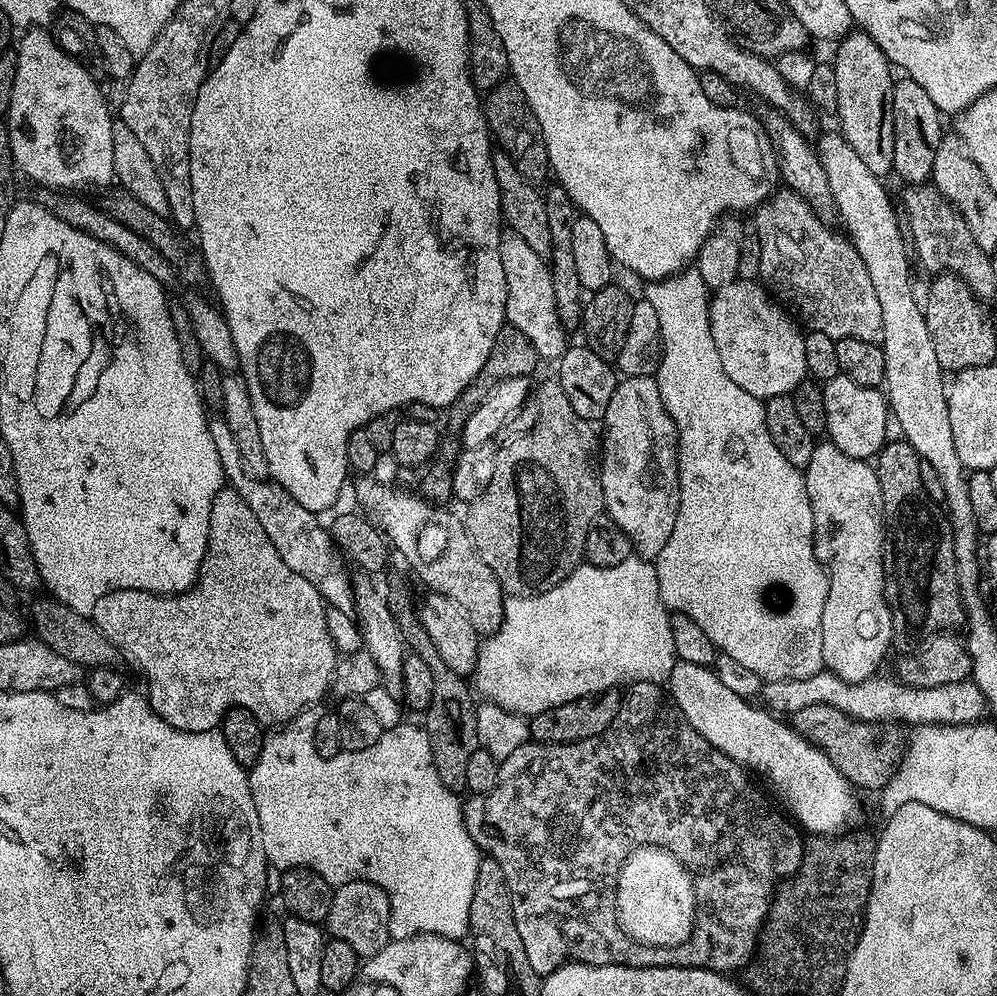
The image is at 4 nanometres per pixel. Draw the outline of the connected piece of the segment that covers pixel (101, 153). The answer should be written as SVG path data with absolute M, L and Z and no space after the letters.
M32 26L15 45L16 73L14 74L14 94L10 98L6 123L12 163L33 180L33 185L49 190L69 190L79 184L113 183L114 138L112 121L114 112L104 101L104 92L96 85L91 71L79 64L66 50L56 44L47 27Z

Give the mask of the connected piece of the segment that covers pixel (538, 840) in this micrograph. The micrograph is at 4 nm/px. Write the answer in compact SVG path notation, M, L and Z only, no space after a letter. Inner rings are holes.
M650 682L631 685L623 693L620 709L614 722L610 722L610 726L606 726L602 734L573 744L529 742L518 747L518 750L505 760L499 761L499 771L497 785L492 790L480 795L469 795L469 800L463 801L464 825L481 853L484 856L492 856L494 862L502 866L502 874L506 874L506 886L510 890L510 898L514 906L514 926L518 926L522 946L526 946L526 962L537 977L549 976L554 970L558 970L563 964L569 962L593 964L594 966L625 964L631 968L653 968L654 966L708 968L711 972L725 974L739 973L753 963L758 952L760 933L767 921L768 910L772 907L773 895L781 882L794 876L800 869L800 864L804 861L806 840L801 829L795 823L789 822L783 811L775 812L768 805L767 798L762 793L756 792L755 786L748 781L749 773L741 764L734 762L726 754L722 754L722 750L710 746L710 742L706 742L706 738L702 738L702 734L698 734L698 730L690 726L682 710L661 685ZM640 840L660 840L660 844L672 844L672 848L676 848L676 852L680 852L680 856L684 856L684 860L692 864L692 872L696 872L694 875L696 920L693 932L688 940L676 947L640 944L624 932L622 926L611 918L609 911L596 912L596 892L612 884L612 872L616 872L616 864L620 864L620 856L624 856L624 852L628 852L632 844L640 844Z

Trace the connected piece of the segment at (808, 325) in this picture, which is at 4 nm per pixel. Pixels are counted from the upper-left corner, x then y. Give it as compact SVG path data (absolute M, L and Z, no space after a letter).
M773 191L767 201L754 212L754 230L762 242L759 279L773 297L779 298L795 313L805 329L826 334L834 341L842 338L862 338L862 342L880 344L884 339L882 306L878 304L874 282L870 282L870 274L866 274L866 266L858 250L852 245L851 240L843 235L835 236L826 225L820 224L819 218L816 217L819 216L817 209L811 208L797 192L783 191Z

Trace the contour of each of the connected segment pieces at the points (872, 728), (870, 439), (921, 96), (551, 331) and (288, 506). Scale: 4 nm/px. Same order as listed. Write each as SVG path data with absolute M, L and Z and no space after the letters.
M806 706L791 716L790 723L798 734L802 734L811 744L817 744L857 789L883 790L904 761L906 736L896 729L899 727L895 723L871 724L856 720L842 710L834 710L834 706Z
M835 376L823 381L824 401L826 402L826 426L824 432L830 443L842 454L850 454L850 458L871 461L889 439L887 422L890 409L885 393L880 388L858 386L845 376Z
M901 75L892 85L892 117L894 118L894 166L892 172L904 179L905 185L926 184L934 170L934 150L946 128L940 125L942 113L934 106L930 94L914 82L914 78Z
M510 230L500 233L500 253L502 254L502 274L506 274L505 321L511 327L522 330L534 346L541 361L559 361L565 348L569 347L569 333L558 318L558 306L554 302L554 278L549 261L538 255L519 234Z
M209 419L208 429L210 438L214 438L214 446L218 446L225 481L235 488L238 494L242 494L246 506L254 510L254 518L258 518L258 522L262 522L262 530L266 530L266 538L270 538L270 542L274 542L274 550L282 554L282 562L286 562L286 566L290 566L294 574L302 574L302 578L306 578L310 586L317 588L331 607L352 612L354 584L350 576L348 580L343 566L340 565L341 557L334 547L329 529L320 525L321 517L306 510L306 506L294 502L294 498L290 498L290 494L282 485L271 479L258 480L249 474L244 466L242 454L238 454L238 442L234 442L234 434L230 432L230 426L225 420Z

